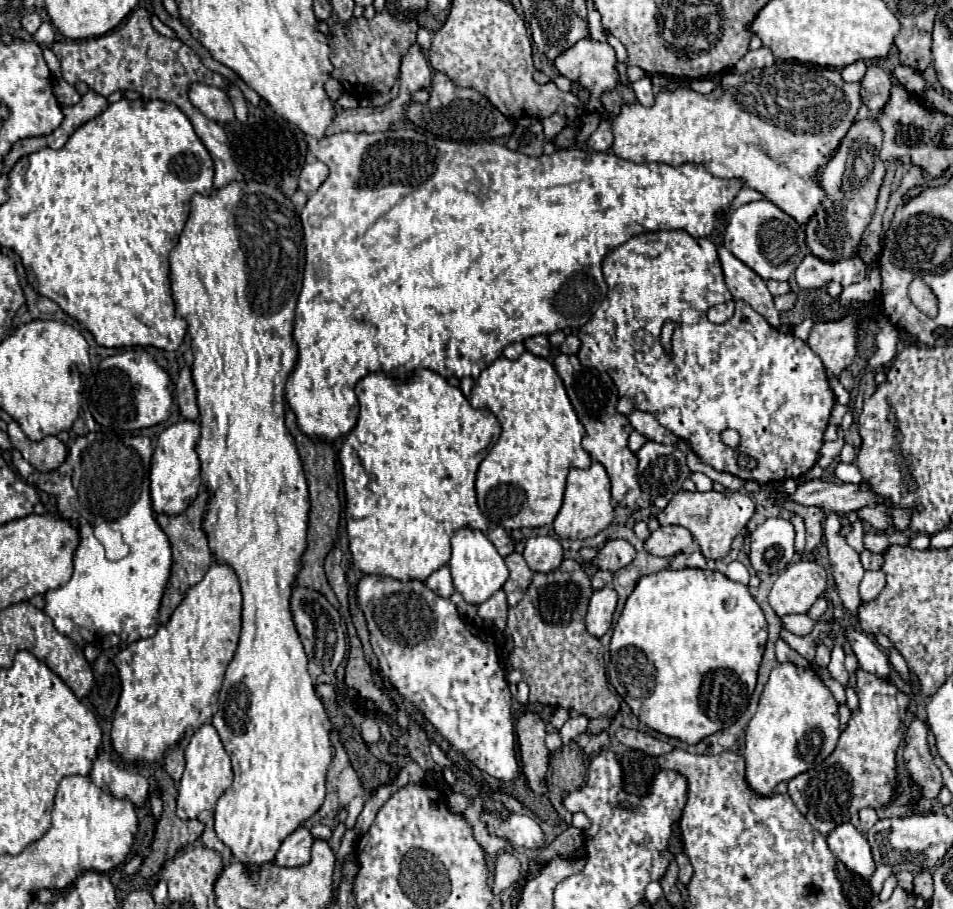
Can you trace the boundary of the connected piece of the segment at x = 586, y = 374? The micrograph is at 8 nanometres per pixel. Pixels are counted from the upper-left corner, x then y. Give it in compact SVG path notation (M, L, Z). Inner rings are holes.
M559 354L555 358L555 370L561 376L567 396L573 404L573 410L577 412L581 424L585 426L583 436L583 450L589 452L589 456L597 462L601 462L611 478L613 488L613 500L627 508L649 508L651 496L643 494L639 480L637 480L637 454L629 450L627 438L631 434L631 424L627 422L627 416L617 412L617 400L619 392L615 390L615 382L607 372L599 372L595 368L581 366L579 358L575 354Z

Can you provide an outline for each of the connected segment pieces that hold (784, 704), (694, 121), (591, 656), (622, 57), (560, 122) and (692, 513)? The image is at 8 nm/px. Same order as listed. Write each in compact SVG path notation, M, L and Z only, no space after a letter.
M795 664L773 668L759 700L759 708L747 726L745 742L745 780L749 788L763 796L771 794L781 782L821 764L839 740L839 714L831 690L813 674L813 670Z
M775 62L769 68L747 74L729 72L721 78L721 86L705 96L695 90L677 88L673 92L657 92L655 104L651 108L645 108L639 102L623 106L621 114L611 120L615 134L613 152L619 158L631 160L635 164L701 164L715 178L743 180L743 186L761 192L769 202L779 206L799 224L807 224L827 196L825 188L813 180L813 176L817 176L819 166L827 164L833 150L839 148L843 134L855 122L861 104L859 84L843 82L841 72L835 68L819 68L799 62Z
M565 558L553 572L535 572L519 606L509 610L507 630L515 642L509 660L513 668L521 670L529 686L529 702L577 710L589 718L613 718L619 710L619 700L615 700L607 684L603 646L585 630L585 612L591 594L591 580L573 558Z
M603 30L603 34L605 34L607 42L615 48L615 52L617 52L617 60L625 64L625 62L627 62L627 50L625 50L625 46L623 46L623 44L621 44L621 42L619 42L619 40L609 32L609 30Z
M554 114L549 118L542 120L544 130L544 143L552 141L564 127L567 125L567 119L564 116Z
M677 492L665 510L659 512L661 526L683 526L693 534L693 542L699 546L701 554L711 560L721 560L729 554L733 538L747 526L753 518L755 504L747 494L741 492Z

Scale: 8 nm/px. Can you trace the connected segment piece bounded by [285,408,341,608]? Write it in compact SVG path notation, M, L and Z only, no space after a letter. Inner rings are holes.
M287 408L285 414L285 422L287 428L291 432L291 436L295 438L301 462L303 462L303 470L307 476L307 484L309 484L309 496L311 496L311 512L309 512L309 532L307 532L307 550L301 558L301 572L297 576L297 584L299 586L307 586L309 590L315 590L319 594L323 594L335 608L339 608L337 596L331 590L331 586L327 584L325 578L325 570L323 570L323 562L325 556L329 554L329 550L335 546L337 538L339 538L339 516L341 516L341 502L339 502L339 486L337 486L337 470L335 470L335 454L331 450L331 446L327 442L321 440L311 440L309 436L305 436L297 422L295 422L295 414Z

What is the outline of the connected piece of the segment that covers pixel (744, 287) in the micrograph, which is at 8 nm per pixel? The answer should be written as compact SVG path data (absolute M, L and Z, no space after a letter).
M723 244L717 246L721 268L725 274L725 284L735 300L747 302L755 312L759 312L773 328L781 328L779 312L773 304L773 296L765 282L741 260L737 260Z

